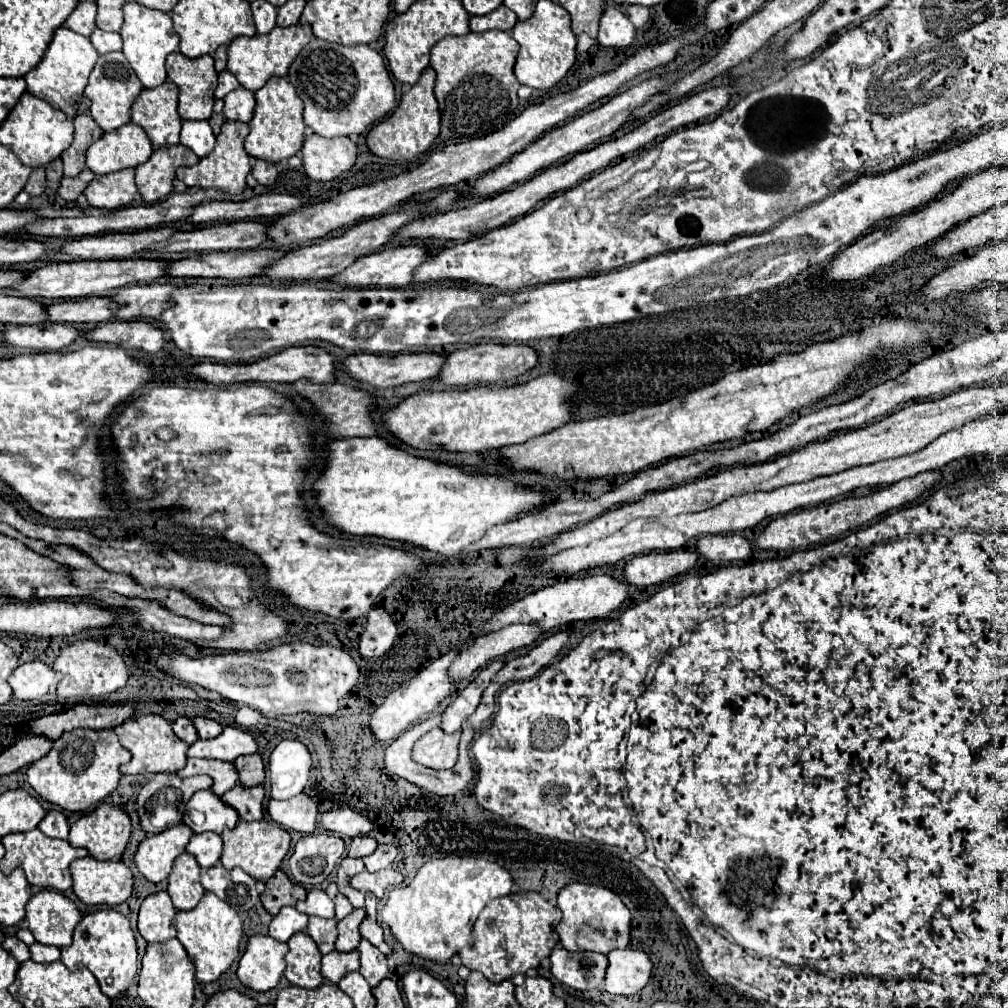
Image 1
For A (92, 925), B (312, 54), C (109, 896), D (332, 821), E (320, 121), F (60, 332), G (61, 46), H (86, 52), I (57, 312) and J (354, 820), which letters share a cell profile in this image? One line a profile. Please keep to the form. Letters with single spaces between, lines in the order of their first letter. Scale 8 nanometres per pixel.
A
B E
C
D J
F
G H
I

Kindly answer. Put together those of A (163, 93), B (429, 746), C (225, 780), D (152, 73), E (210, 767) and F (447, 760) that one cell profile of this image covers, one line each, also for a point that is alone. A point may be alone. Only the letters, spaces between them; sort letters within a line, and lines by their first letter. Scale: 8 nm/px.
A
B F
C E
D

